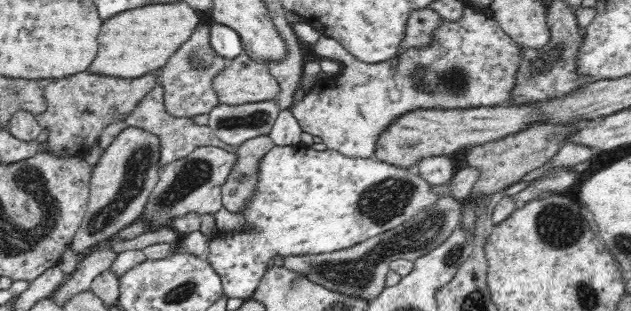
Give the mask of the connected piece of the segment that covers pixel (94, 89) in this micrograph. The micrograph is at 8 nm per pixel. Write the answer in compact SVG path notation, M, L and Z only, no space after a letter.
M160 69L138 77L136 80L92 76L88 71L44 83L47 110L35 116L42 130L48 133L46 153L56 159L84 159L100 140L102 131L132 115L134 107L161 84Z

